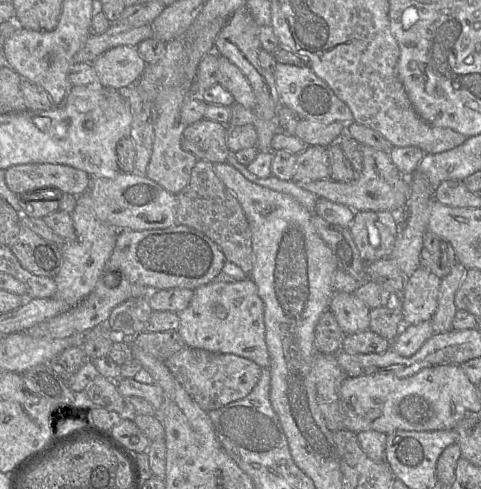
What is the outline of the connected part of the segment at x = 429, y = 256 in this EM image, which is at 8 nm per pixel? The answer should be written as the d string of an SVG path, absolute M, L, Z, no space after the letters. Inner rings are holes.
M427 230L423 237L420 267L429 270L440 279L443 279L450 273L456 262L456 254L452 245Z

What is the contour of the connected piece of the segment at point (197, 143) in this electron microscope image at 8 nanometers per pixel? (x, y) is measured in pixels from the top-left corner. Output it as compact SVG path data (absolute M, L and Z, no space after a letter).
M202 119L186 127L182 134L182 148L199 160L225 163L232 152L227 146L227 126Z

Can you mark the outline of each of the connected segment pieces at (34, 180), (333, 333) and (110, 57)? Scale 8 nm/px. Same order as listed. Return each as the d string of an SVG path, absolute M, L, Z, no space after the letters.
M22 164L5 170L5 181L17 195L40 189L58 189L79 196L88 191L91 179L87 172L63 164Z
M328 309L320 316L315 327L314 347L317 353L336 355L341 351L345 333L334 314Z
M126 45L109 49L93 62L98 83L121 93L140 79L146 65L137 47Z

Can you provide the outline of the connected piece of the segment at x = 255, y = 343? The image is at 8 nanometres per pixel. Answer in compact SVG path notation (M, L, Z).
M250 277L237 282L212 281L196 288L189 306L178 315L180 324L177 331L186 347L235 354L255 362L261 368L269 368L264 304Z

